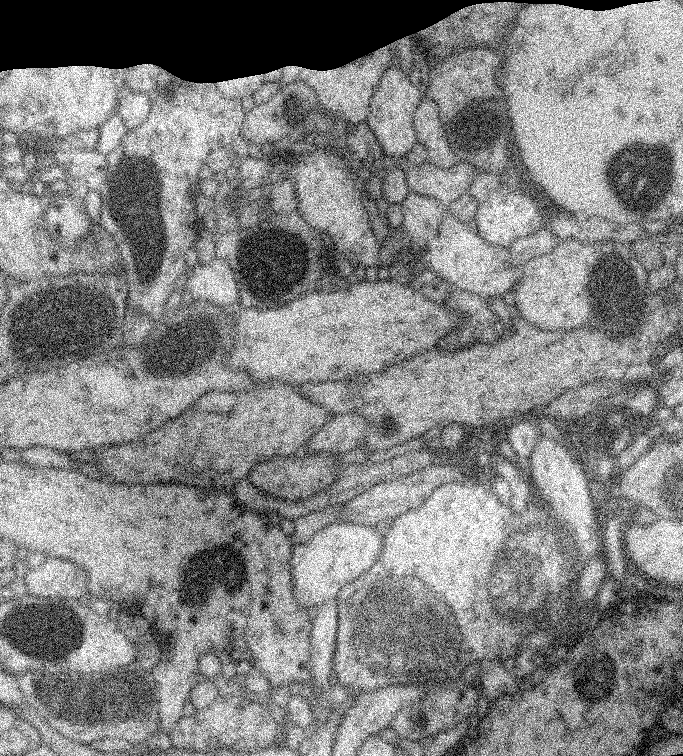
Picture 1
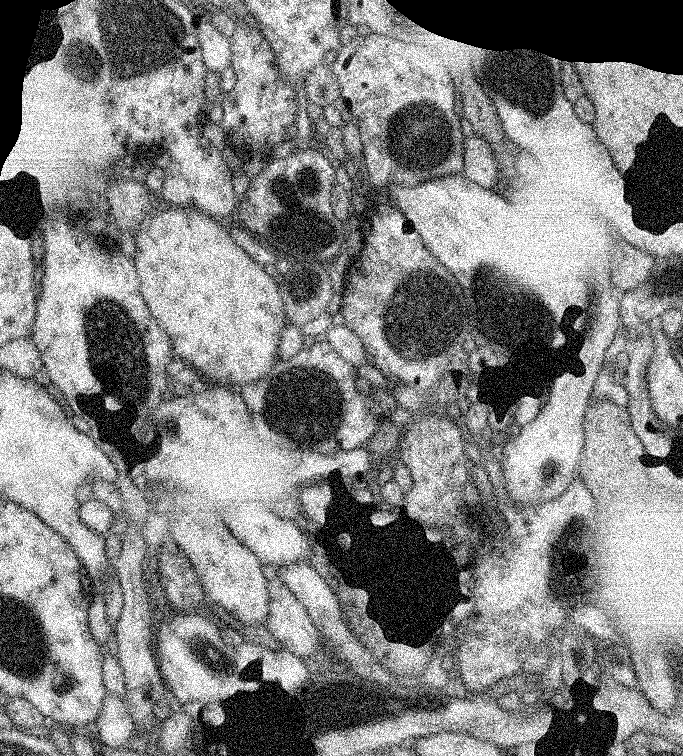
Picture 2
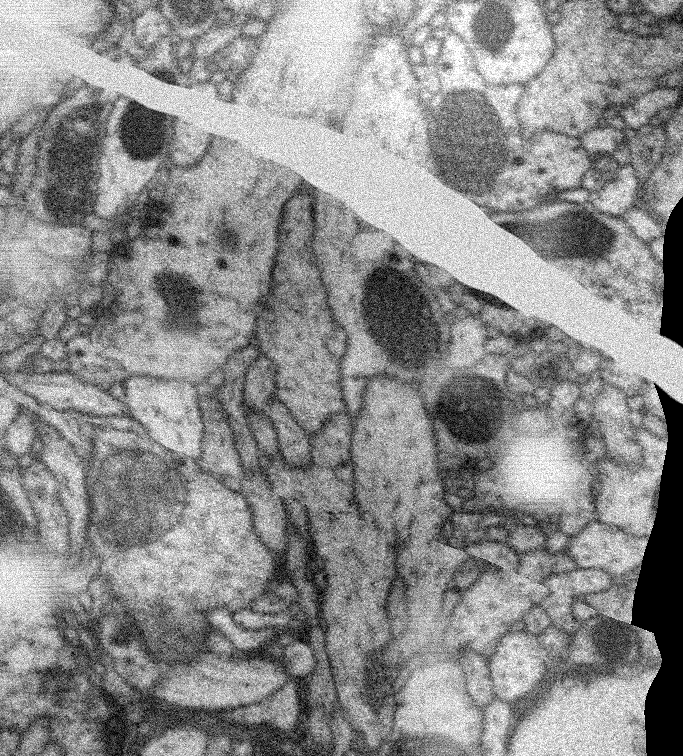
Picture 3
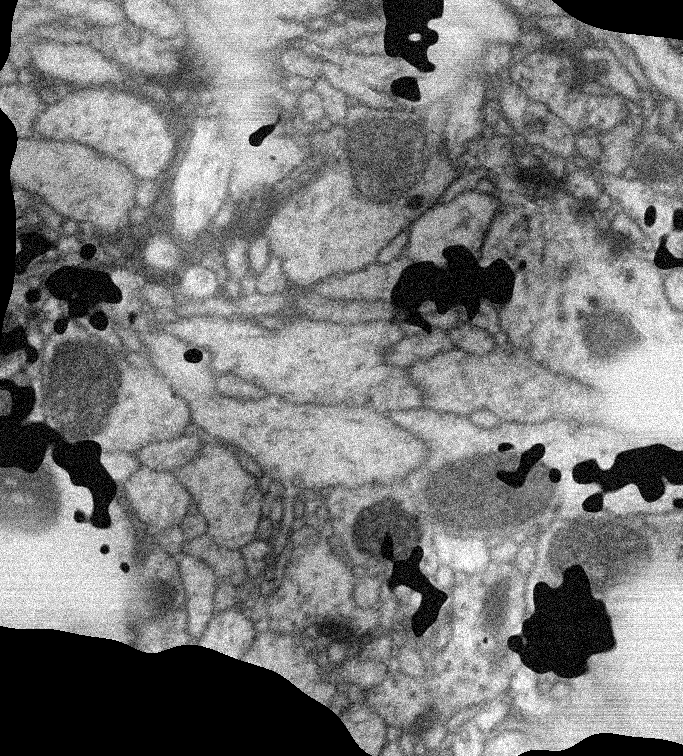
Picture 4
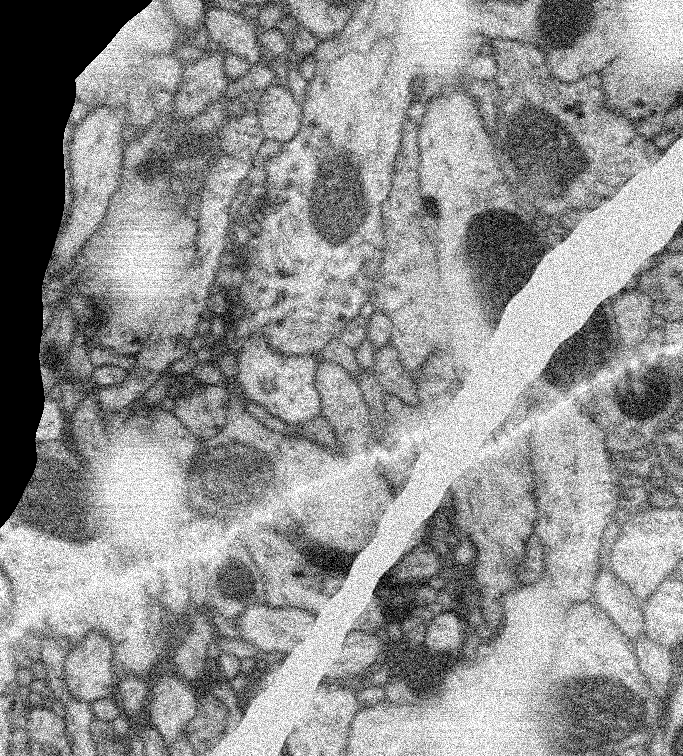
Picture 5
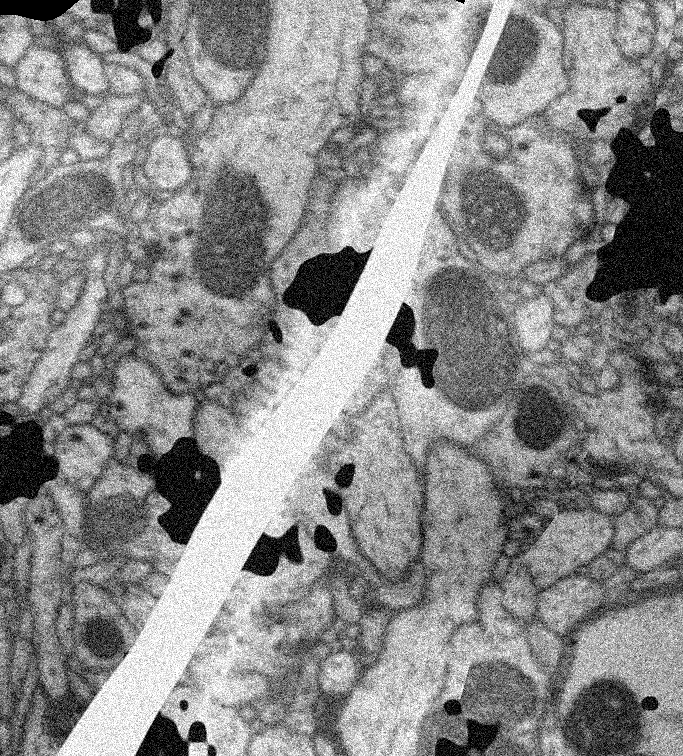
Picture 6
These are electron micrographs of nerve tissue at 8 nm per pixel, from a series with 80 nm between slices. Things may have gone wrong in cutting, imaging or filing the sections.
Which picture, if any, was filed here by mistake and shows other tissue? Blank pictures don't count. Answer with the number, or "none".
2

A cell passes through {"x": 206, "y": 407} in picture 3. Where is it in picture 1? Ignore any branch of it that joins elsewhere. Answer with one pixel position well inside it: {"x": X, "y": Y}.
{"x": 385, "y": 501}

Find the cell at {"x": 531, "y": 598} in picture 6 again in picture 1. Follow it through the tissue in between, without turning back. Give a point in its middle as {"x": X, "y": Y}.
{"x": 541, "y": 242}

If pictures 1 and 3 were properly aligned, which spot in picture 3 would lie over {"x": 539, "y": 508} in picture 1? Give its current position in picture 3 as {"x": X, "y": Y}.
{"x": 230, "y": 652}

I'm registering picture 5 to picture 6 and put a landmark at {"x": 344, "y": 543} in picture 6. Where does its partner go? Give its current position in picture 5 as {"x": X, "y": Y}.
{"x": 449, "y": 511}

